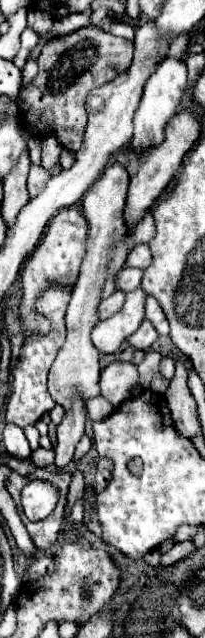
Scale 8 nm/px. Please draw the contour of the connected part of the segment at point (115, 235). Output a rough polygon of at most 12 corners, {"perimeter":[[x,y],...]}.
{"perimeter":[[113,162],[83,196],[87,256],[47,380],[69,412],[99,394],[89,334],[123,222],[127,170]]}

